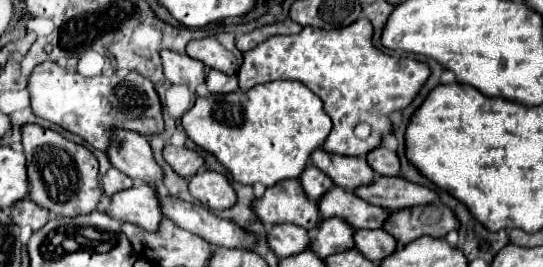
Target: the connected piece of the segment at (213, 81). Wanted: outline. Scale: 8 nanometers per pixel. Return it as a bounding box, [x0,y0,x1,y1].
[206,71,238,95]

